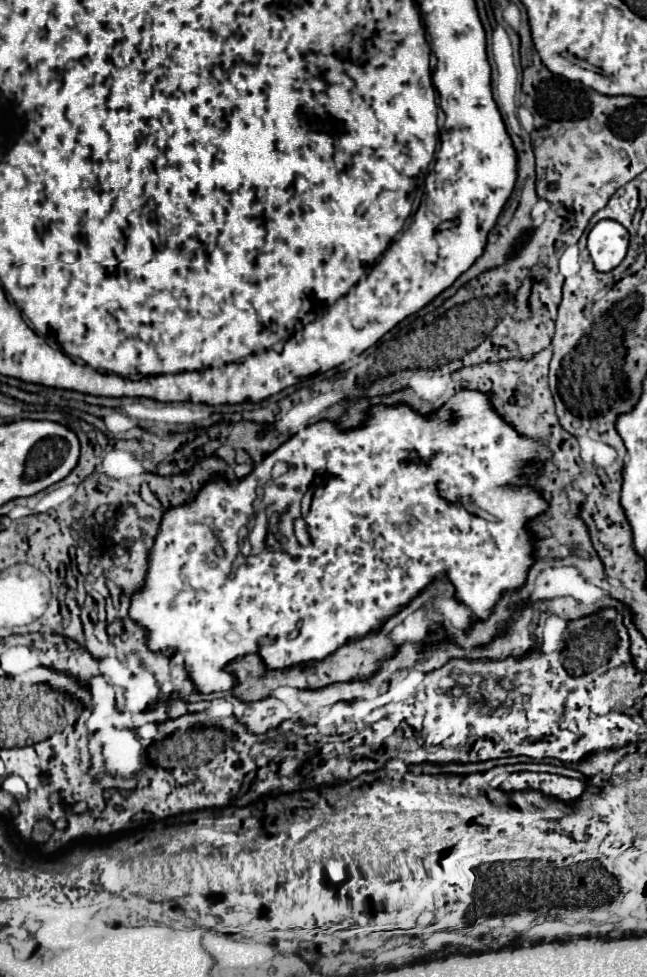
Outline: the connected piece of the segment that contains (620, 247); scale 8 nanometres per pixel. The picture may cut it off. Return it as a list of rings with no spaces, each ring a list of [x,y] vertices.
[[[600,220],[588,234],[588,252],[600,272],[616,268],[628,250],[628,230],[616,220]]]

